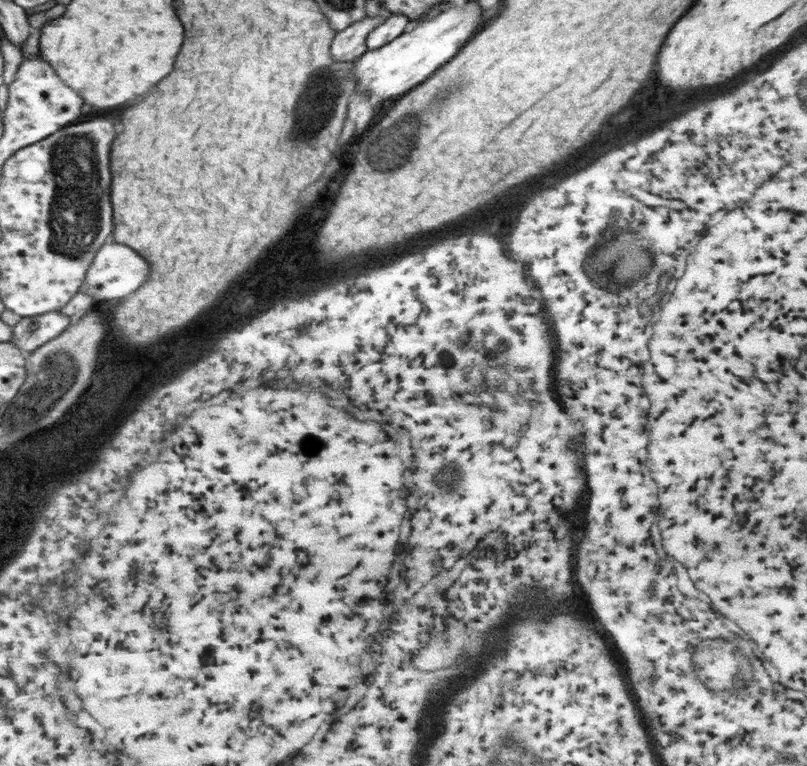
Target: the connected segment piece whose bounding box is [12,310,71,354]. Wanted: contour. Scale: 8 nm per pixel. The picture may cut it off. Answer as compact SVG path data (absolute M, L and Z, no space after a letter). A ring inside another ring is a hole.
M60 310L39 317L23 317L22 322L15 326L12 342L26 353L36 352L44 344L62 336L70 326L70 320L70 316Z

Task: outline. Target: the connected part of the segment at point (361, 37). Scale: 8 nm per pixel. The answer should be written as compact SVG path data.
M381 9L377 16L367 16L362 21L352 24L350 28L339 32L335 44L332 45L332 54L335 55L336 61L355 62L368 50L366 48L366 35L390 16L392 16L392 12Z

